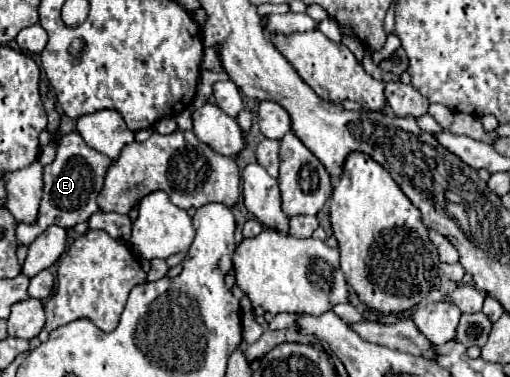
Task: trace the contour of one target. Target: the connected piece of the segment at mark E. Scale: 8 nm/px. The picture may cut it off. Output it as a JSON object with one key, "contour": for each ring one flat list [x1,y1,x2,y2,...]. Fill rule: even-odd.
{"contour":[[76,131,62,135,56,159,44,167,44,189,42,189,44,195,40,201,38,217,34,223,20,223,18,225,18,231,16,231,18,243,30,245,50,225,58,225,58,227,68,229,68,227,74,227,76,223,88,221,88,217,98,211,96,197,102,189,104,171,110,163,112,161,106,155,88,147]]}

